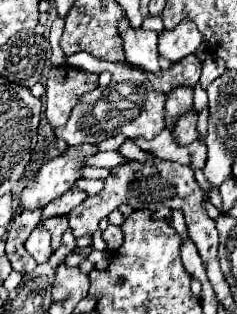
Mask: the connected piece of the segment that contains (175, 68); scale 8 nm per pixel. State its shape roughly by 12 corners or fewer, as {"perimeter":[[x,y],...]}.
{"perimeter":[[196,55],[172,63],[170,69],[148,81],[156,91],[168,93],[178,85],[194,87],[202,65]]}

